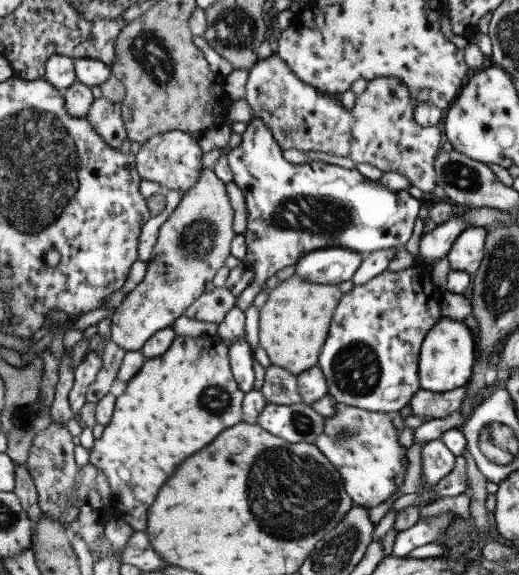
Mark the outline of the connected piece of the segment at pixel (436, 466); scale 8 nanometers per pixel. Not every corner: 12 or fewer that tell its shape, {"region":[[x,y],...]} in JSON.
{"region":[[440,440],[423,448],[431,486],[451,473],[455,455]]}

